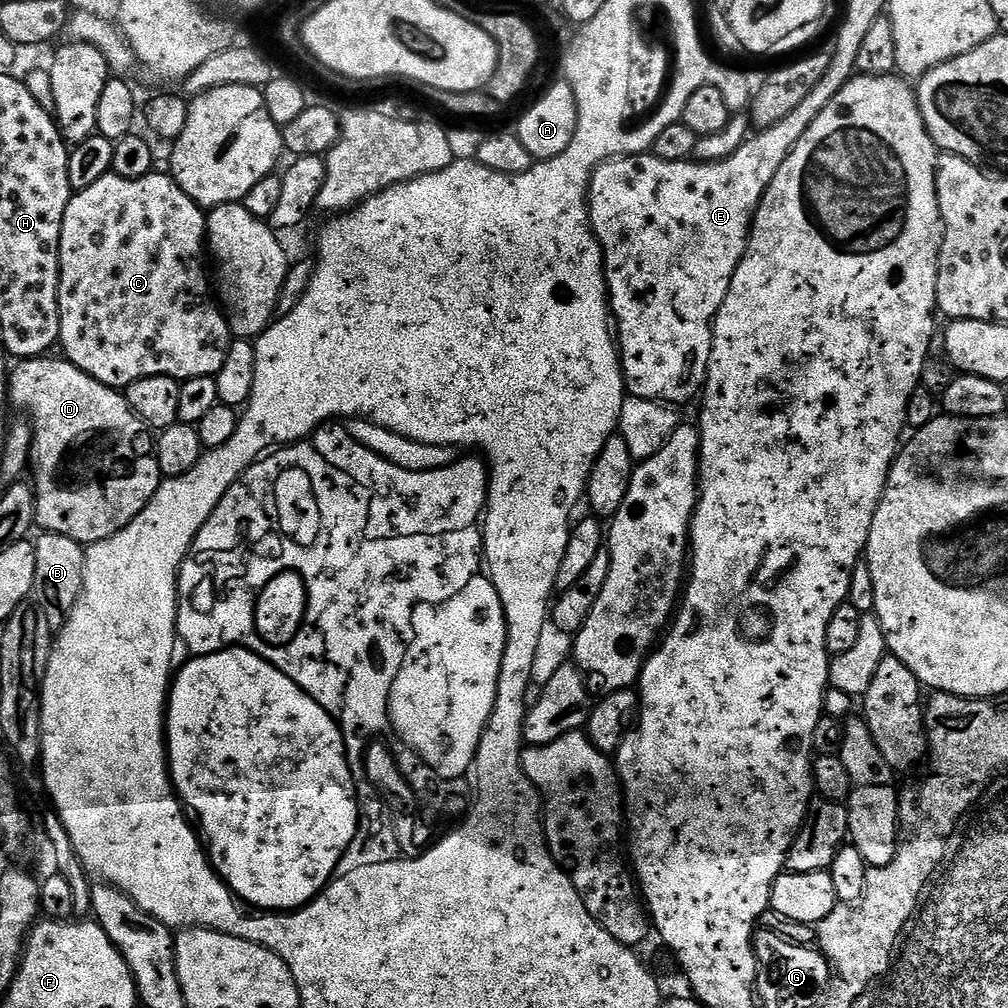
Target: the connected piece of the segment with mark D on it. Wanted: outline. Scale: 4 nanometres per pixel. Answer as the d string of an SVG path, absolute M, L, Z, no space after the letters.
M52 358L21 359L17 363L20 365L17 368L15 365L8 377L8 399L13 409L21 408L24 411L21 413L27 414L32 422L30 476L32 472L33 478L31 477L31 479L34 481L36 489L36 524L39 527L42 526L41 529L44 532L66 534L66 538L74 538L79 544L87 546L94 542L102 542L102 538L110 538L115 532L122 530L130 522L134 522L134 518L138 518L138 514L142 514L142 510L150 502L150 498L154 498L162 479L154 451L154 436L146 425L132 413L130 406L124 401L123 395L117 389L108 388L102 382L90 378L90 374L78 370L78 366L74 366L66 358L59 358L60 360L48 359Z

